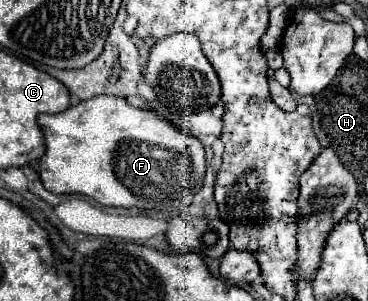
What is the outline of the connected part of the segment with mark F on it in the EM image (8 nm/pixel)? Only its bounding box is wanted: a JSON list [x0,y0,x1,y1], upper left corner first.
[38,95,206,215]

